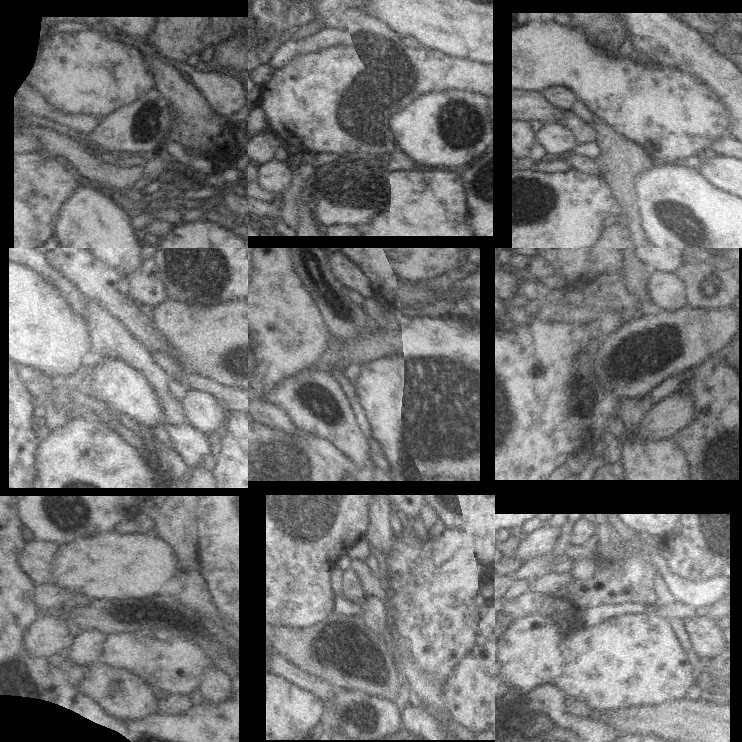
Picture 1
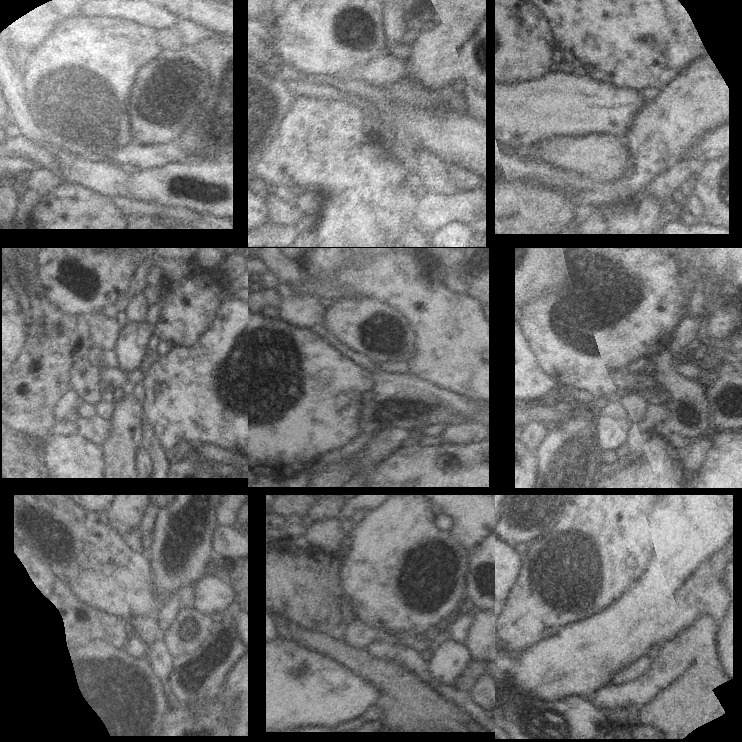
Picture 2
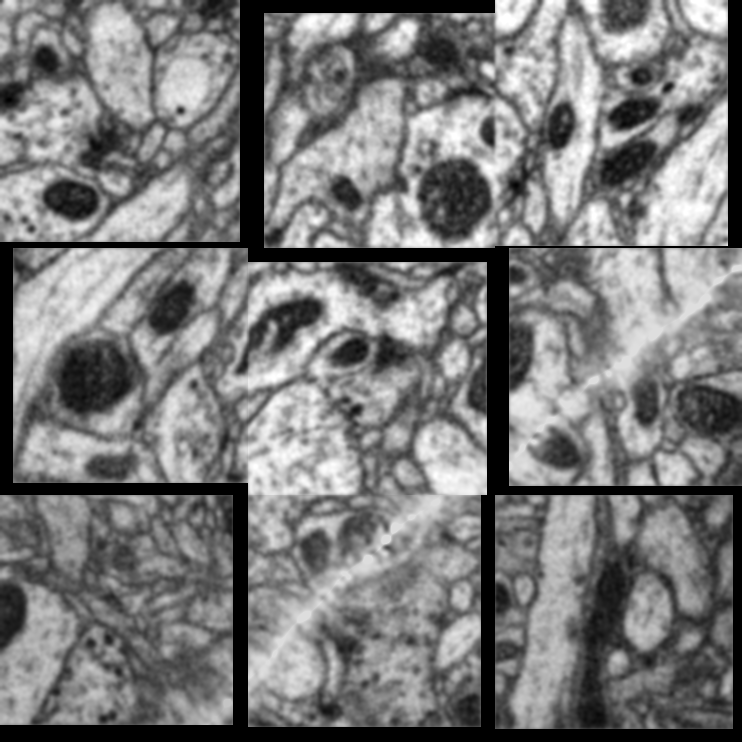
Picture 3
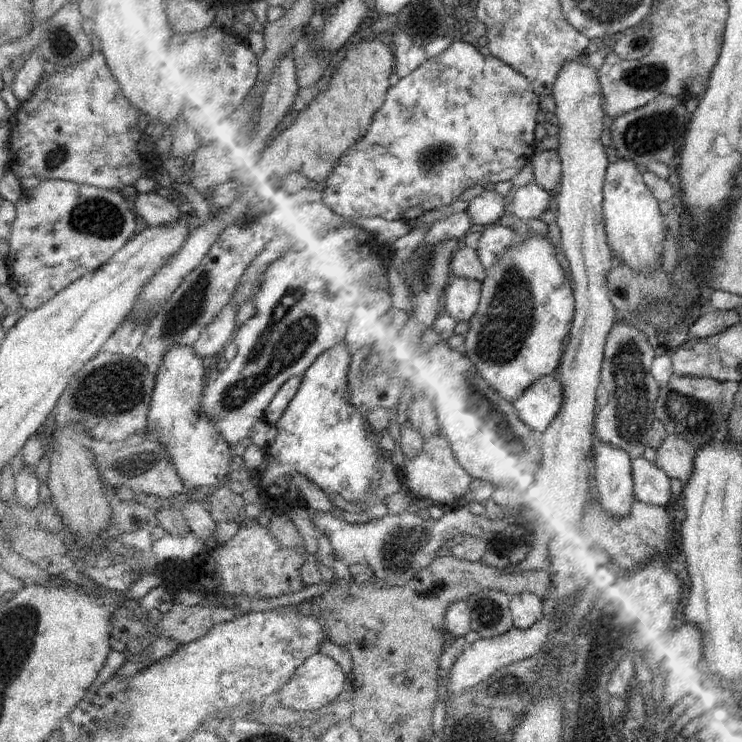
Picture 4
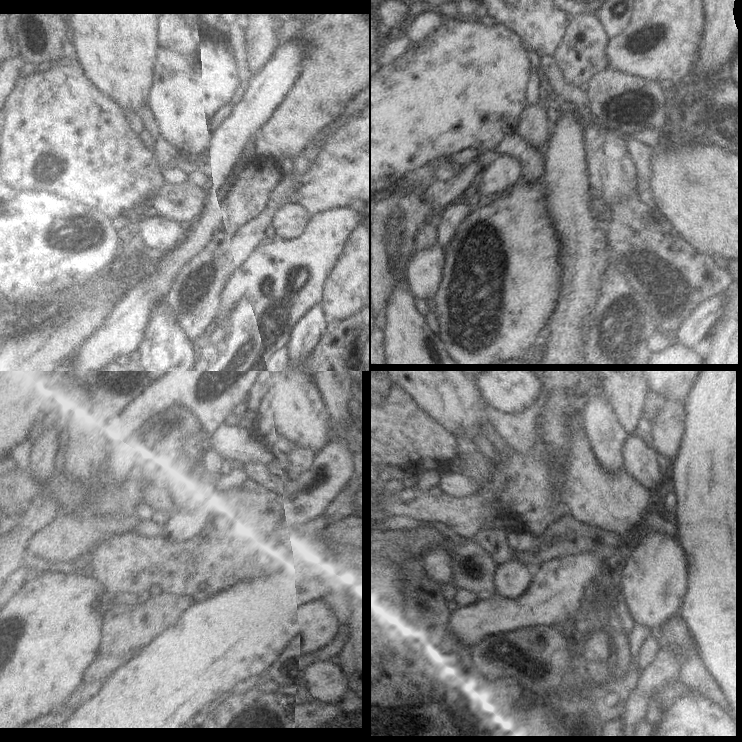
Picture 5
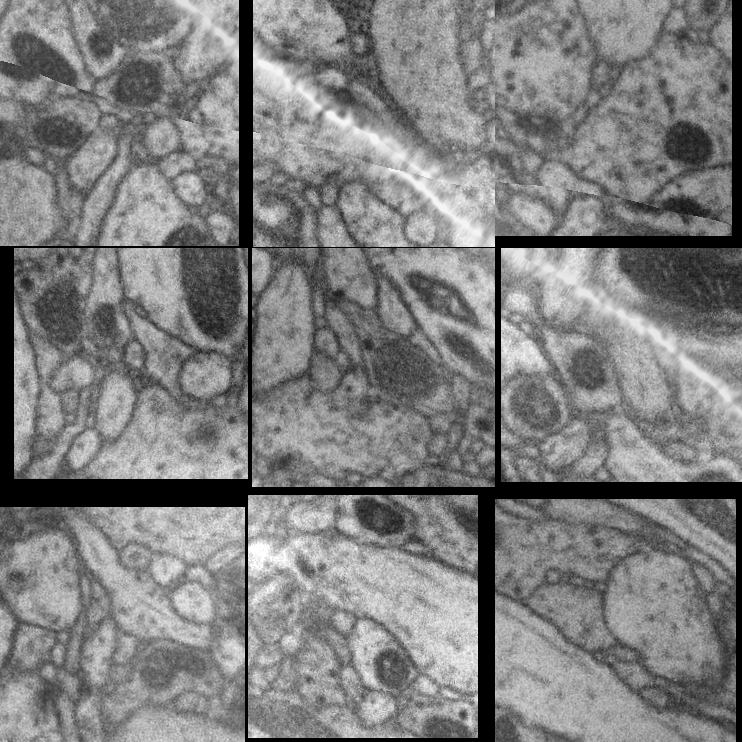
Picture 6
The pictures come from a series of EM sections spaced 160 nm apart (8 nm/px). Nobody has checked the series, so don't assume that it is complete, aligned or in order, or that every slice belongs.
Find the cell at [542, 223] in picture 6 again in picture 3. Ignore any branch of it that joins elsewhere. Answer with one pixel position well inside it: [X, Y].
[117, 182]

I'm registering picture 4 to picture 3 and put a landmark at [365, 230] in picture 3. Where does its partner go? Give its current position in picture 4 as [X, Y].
[341, 196]

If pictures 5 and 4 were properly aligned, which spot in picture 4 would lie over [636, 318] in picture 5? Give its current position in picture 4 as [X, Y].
[636, 341]

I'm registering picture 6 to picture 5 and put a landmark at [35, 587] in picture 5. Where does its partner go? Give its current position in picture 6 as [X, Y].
[677, 569]

